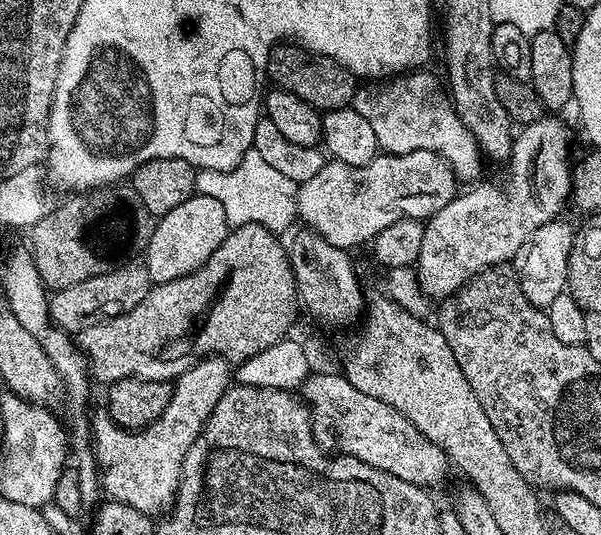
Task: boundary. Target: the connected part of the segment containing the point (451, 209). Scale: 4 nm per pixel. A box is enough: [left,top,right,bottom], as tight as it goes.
[415,114,573,297]

